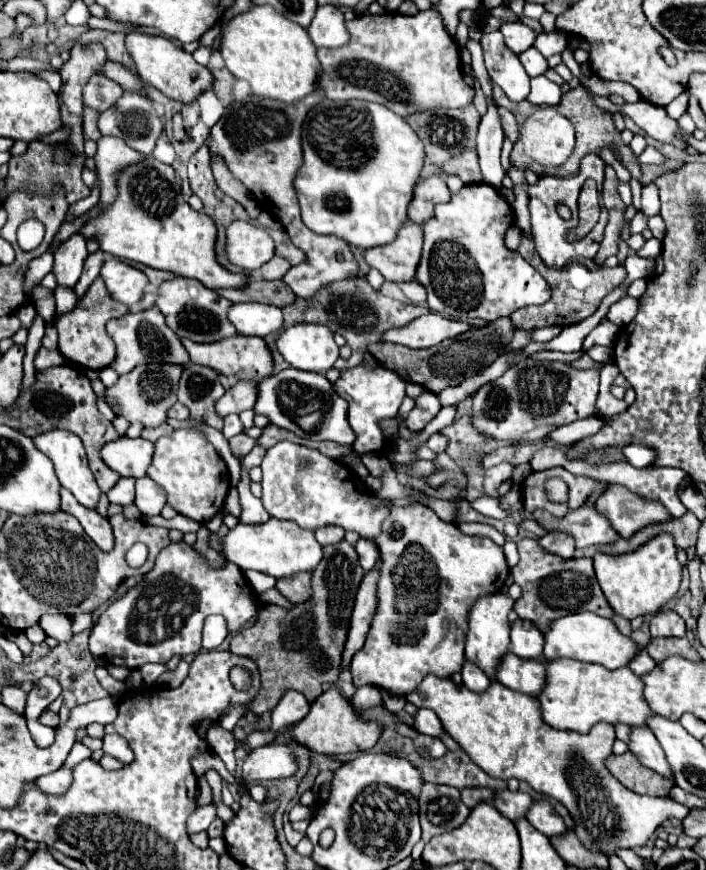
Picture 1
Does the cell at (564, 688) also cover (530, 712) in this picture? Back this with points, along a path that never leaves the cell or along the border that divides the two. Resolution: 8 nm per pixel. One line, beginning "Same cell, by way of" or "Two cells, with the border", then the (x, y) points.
Two cells, with the border (538, 699), (541, 704), (541, 717), (544, 718), (545, 723), (548, 723), (556, 730), (573, 730), (580, 734), (588, 734), (600, 722), (615, 726)

